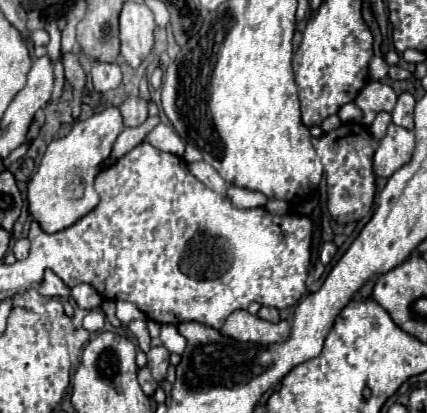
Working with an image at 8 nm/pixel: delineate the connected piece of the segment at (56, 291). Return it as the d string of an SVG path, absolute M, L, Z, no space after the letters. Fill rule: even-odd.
M45 271L45 277L39 285L39 293L43 297L69 297L69 287L53 273L53 271Z

